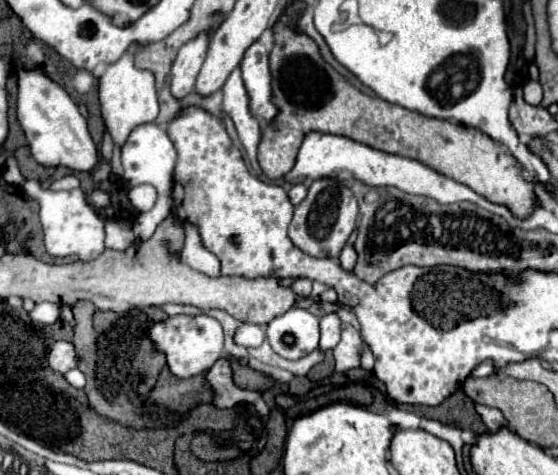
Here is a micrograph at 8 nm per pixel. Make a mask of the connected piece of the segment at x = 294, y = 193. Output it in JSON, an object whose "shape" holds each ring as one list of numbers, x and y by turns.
{"shape":[[297,183,297,185,293,185,293,187,289,189,289,199,291,199,293,205,299,205,305,197,307,197,307,185]]}

